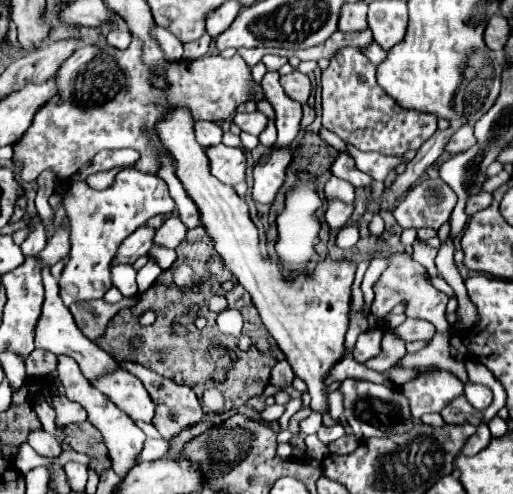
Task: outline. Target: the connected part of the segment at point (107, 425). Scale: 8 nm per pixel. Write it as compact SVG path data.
M60 357L60 361L58 361L58 373L60 373L60 379L62 379L64 387L66 387L66 397L70 401L78 401L88 411L88 421L104 437L104 445L108 447L108 453L112 457L114 471L120 471L118 475L124 477L126 471L130 467L134 467L134 459L142 451L142 445L144 445L146 435L142 433L142 429L136 425L136 421L124 409L120 409L116 403L112 403L112 399L106 397L102 391L98 391L96 387L92 387L92 383L82 375L82 371L78 369L78 365L72 359Z

